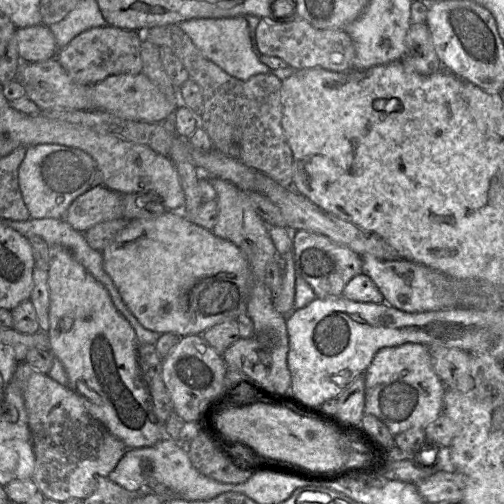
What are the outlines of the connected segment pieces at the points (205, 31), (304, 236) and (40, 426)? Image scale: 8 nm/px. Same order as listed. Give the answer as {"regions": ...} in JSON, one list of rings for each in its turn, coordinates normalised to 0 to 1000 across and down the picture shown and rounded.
{"regions":[[[[486,32],[381,36],[353,50],[409,115],[470,157],[492,159],[508,147],[540,147],[556,159],[563,159],[587,141],[587,137],[573,129],[562,137],[542,137],[516,121],[508,91],[502,89],[496,73],[492,42]]],[[[585,458],[581,462],[581,502],[587,548],[595,548],[617,567],[629,593],[679,587],[687,565],[718,544],[718,512],[641,466]]],[[[52,716],[36,720],[28,754],[48,788],[71,907],[65,950],[77,974],[89,988],[121,998],[143,988],[173,990],[190,972],[196,948],[214,946],[256,889],[177,821],[163,788],[139,768],[73,738]]]]}

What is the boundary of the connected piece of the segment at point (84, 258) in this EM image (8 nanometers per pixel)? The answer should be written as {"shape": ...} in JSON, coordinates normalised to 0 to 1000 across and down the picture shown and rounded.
{"shape":[[[60,433],[54,438],[26,438],[20,435],[2,435],[8,444],[22,450],[30,458],[38,460],[50,470],[77,468],[91,478],[91,482],[103,488],[123,488],[131,492],[149,514],[167,528],[167,532],[190,554],[194,556],[208,573],[216,579],[222,599],[230,613],[240,621],[240,625],[258,641],[266,653],[272,669],[272,679],[276,685],[282,683],[300,683],[306,685],[313,675],[319,663],[304,659],[300,655],[284,649],[272,631],[260,621],[244,599],[236,577],[232,575],[220,550],[208,540],[204,532],[204,508],[202,500],[188,496],[177,488],[173,478],[167,472],[165,460],[155,460],[147,456],[127,435],[105,435],[105,433],[87,433],[87,435],[63,435]]]}

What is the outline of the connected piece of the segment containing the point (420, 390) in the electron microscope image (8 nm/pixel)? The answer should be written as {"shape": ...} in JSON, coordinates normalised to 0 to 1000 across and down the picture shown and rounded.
{"shape":[[[837,683],[752,694],[722,746],[722,819],[756,833],[782,865],[815,849],[843,849],[877,819],[885,768],[857,726],[851,690]]]}

